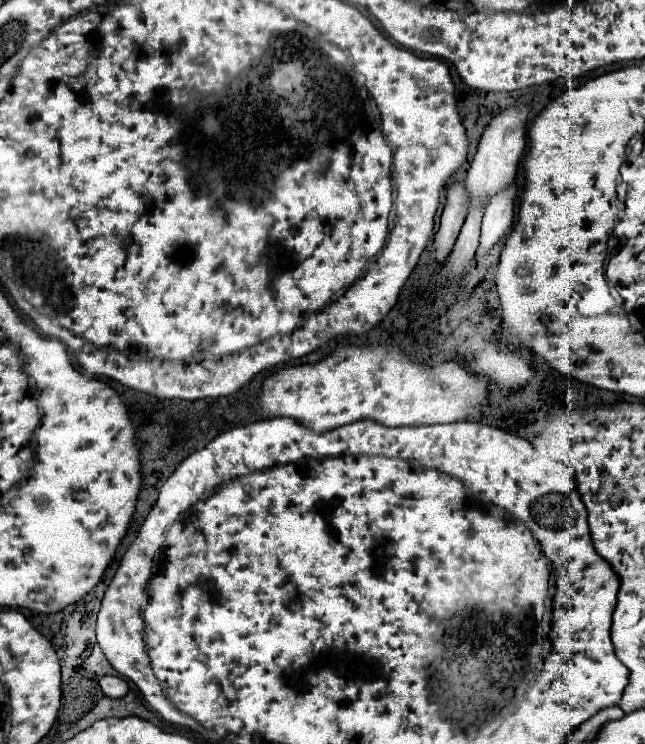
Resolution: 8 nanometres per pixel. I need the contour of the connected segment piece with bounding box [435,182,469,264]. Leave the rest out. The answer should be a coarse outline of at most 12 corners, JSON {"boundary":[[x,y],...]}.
{"boundary":[[463,182],[447,188],[435,258],[441,264],[453,250],[469,210]]}

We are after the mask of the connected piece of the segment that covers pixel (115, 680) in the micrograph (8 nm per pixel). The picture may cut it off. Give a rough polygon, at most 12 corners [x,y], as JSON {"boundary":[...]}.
{"boundary":[[103,676],[99,686],[109,698],[121,698],[129,690],[119,676]]}

